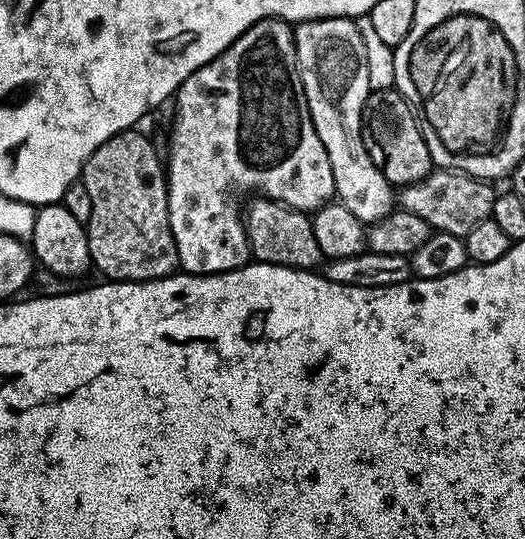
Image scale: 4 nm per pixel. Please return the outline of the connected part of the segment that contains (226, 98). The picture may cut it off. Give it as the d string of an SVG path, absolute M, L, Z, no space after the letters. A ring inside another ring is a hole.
M269 18L259 20L254 26L250 26L250 30L243 32L223 54L191 72L180 83L180 89L176 91L174 97L175 104L176 117L172 120L172 141L168 144L168 156L166 152L168 217L170 218L170 230L174 234L176 243L176 258L179 267L185 273L194 276L214 276L217 272L229 272L249 263L248 234L245 221L242 219L242 208L240 212L240 204L236 201L236 196L244 196L247 192L257 192L255 194L257 197L278 200L289 208L299 208L300 211L306 213L321 208L336 196L334 170L330 170L330 158L326 154L326 146L322 146L322 138L318 138L318 130L314 130L314 122L308 113L308 103L304 97L304 84L300 80L300 71L296 65L294 28L289 21Z

